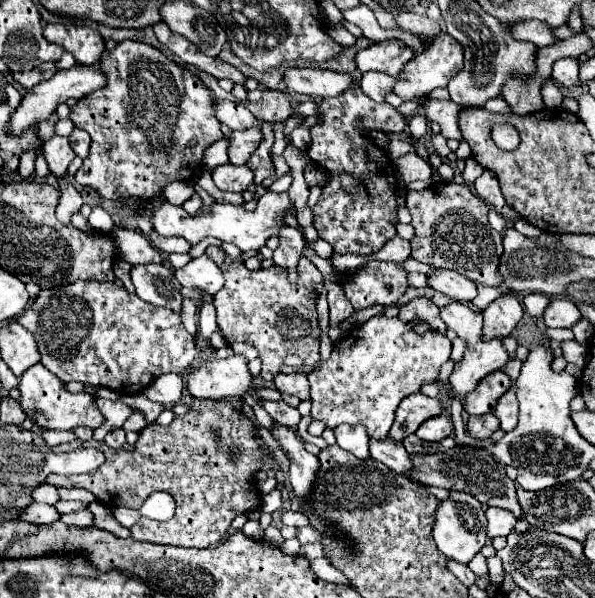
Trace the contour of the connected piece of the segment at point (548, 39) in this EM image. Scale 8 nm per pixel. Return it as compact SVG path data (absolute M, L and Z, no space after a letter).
M526 20L516 24L511 30L511 36L519 41L533 43L537 48L543 48L556 42L553 29L539 20Z

